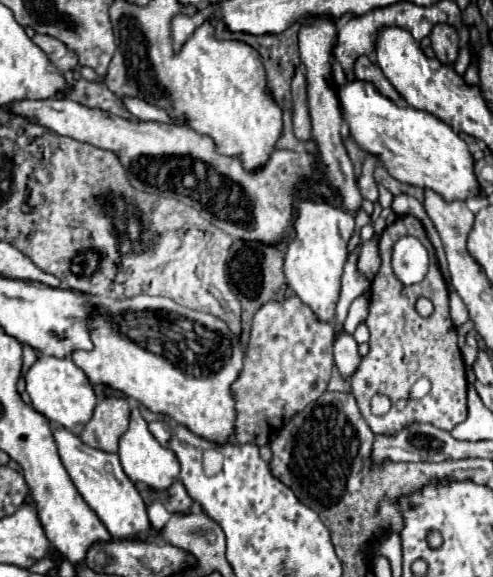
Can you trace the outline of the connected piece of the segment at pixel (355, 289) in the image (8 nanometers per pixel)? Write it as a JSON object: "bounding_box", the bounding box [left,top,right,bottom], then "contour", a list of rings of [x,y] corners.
{"bounding_box":[332,244,370,334],"contour":[[[358,244],[358,246],[354,248],[354,252],[350,252],[348,262],[346,262],[346,266],[344,266],[340,302],[338,302],[338,308],[336,308],[336,318],[334,318],[334,322],[332,322],[336,334],[338,334],[340,328],[342,328],[342,322],[344,322],[344,318],[346,318],[346,314],[348,314],[350,302],[352,302],[354,298],[362,296],[362,294],[370,288],[370,280],[368,280],[364,274],[360,274],[360,270],[358,270],[358,266],[356,266],[358,254],[360,254],[360,246],[362,246],[362,244]]]}

